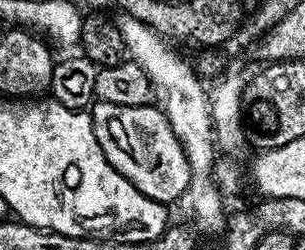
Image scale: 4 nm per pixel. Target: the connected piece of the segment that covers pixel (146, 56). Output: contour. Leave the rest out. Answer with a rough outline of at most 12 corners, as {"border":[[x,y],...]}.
{"border":[[120,22],[128,56],[185,146],[187,202],[220,230],[215,134],[202,78],[153,29]]}

